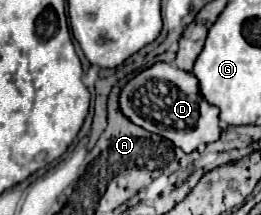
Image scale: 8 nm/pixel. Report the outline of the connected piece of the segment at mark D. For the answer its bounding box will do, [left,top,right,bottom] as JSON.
[119,62,219,154]

